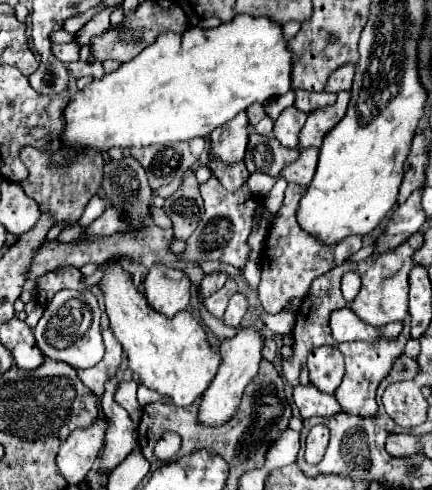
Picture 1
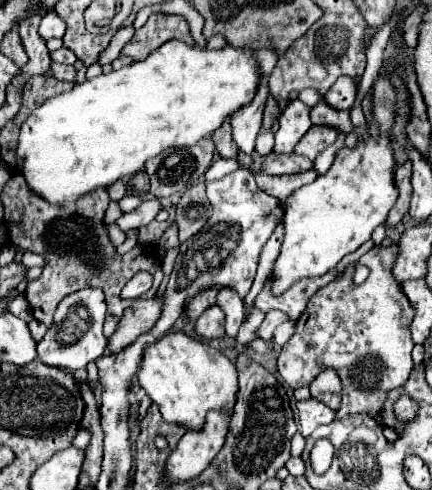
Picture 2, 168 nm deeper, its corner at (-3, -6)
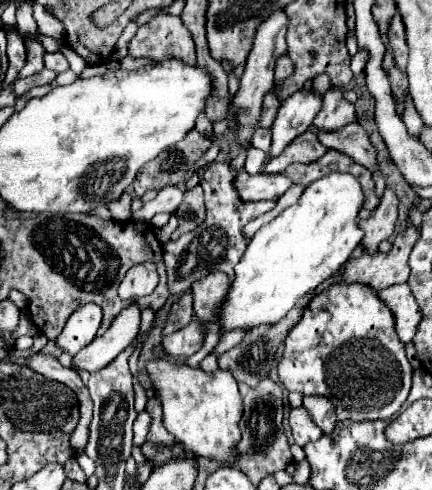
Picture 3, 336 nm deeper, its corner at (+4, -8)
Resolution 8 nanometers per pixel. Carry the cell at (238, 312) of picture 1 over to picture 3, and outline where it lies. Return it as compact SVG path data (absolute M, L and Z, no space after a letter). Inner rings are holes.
M210 272L204 276L204 280L196 280L192 284L192 296L194 296L194 312L200 320L216 322L216 304L224 300L226 292L230 288L228 276L224 272Z

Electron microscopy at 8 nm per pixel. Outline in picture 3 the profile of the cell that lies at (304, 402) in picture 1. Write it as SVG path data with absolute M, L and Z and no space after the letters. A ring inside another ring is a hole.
M304 406L292 408L288 422L290 422L290 428L292 428L294 442L298 446L306 446L308 442L314 442L314 440L318 440L322 436L322 430L312 422L312 418L306 412Z

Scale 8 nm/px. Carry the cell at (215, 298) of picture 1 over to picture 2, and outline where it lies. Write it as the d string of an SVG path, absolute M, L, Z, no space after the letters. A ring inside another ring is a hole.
M217 304L209 306L201 314L201 318L197 318L195 332L203 338L221 338L225 334L225 314L223 314L223 310Z

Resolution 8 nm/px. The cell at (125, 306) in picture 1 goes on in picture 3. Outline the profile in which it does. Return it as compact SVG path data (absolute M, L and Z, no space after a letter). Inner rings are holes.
M166 358L150 360L146 368L162 400L166 430L196 456L212 458L222 464L234 464L238 456L236 446L242 436L238 422L244 414L242 398L238 394L234 376L226 370L216 370L214 374L206 374L200 368L172 364Z

